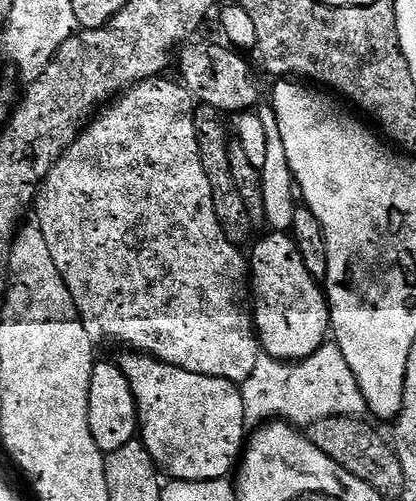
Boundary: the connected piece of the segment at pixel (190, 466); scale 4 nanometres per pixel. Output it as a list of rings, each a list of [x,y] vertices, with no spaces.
[[[127,351],[117,364],[135,396],[142,443],[168,478],[221,481],[232,476],[249,433],[243,391],[236,382],[190,373],[138,351]]]

